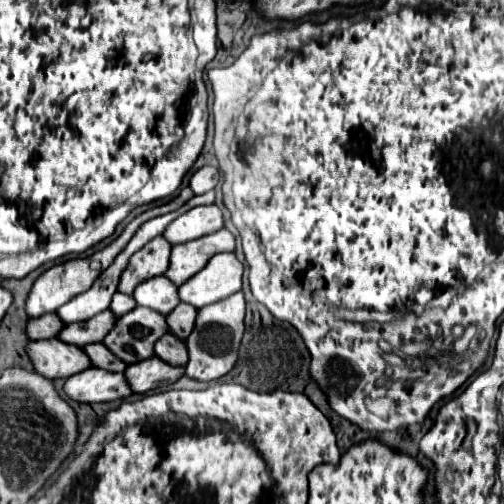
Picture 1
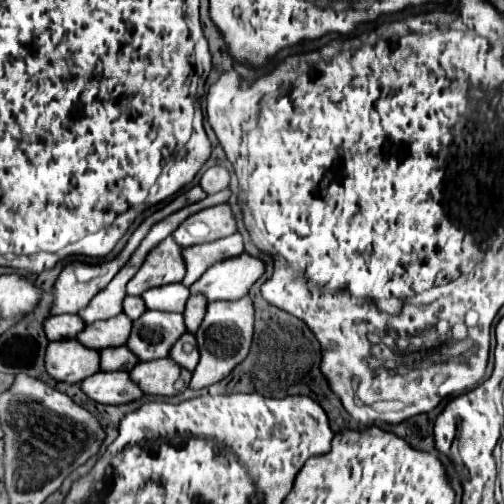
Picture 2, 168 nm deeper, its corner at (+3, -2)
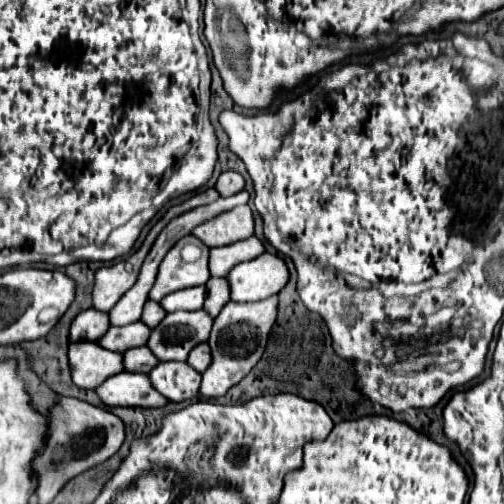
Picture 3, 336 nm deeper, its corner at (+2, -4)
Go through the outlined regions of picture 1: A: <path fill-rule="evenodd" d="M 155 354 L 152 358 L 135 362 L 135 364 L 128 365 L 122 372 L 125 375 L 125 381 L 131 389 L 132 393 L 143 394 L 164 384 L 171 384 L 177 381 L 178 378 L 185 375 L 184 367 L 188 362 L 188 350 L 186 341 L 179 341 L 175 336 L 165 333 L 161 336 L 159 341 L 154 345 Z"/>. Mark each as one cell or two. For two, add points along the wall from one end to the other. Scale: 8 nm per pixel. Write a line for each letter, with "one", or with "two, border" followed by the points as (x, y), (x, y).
A: two, border (154, 355), (172, 365), (183, 367)

